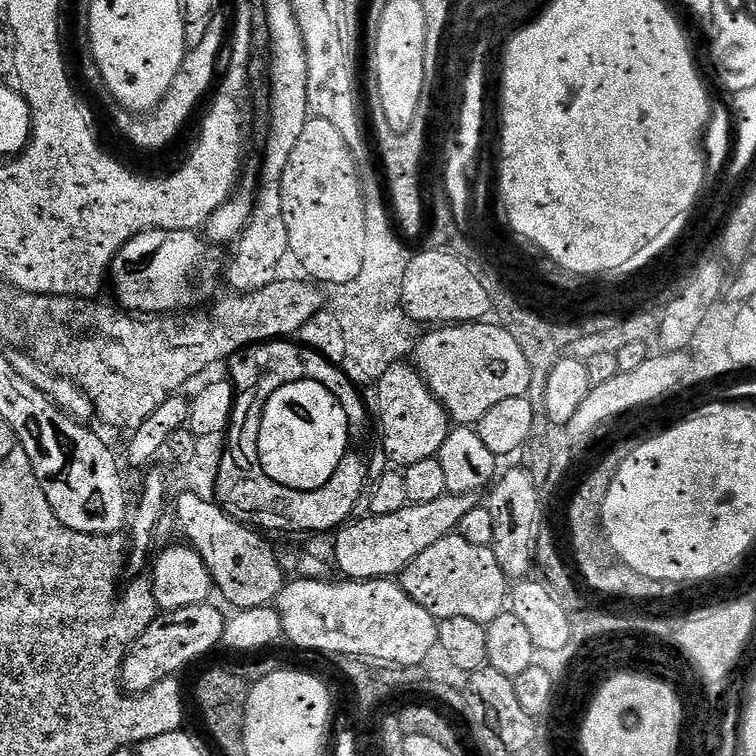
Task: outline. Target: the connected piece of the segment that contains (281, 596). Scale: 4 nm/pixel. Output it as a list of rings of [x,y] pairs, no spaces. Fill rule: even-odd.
[[[292,578],[285,583],[282,591],[277,594],[274,601],[274,607],[278,615],[281,616],[281,630],[283,632],[283,639],[292,643],[296,648],[305,648],[308,652],[336,652],[337,657],[351,656],[367,658],[372,662],[379,662],[384,666],[399,666],[407,670],[412,670],[415,664],[423,665],[430,654],[430,650],[434,649],[438,644],[438,621],[436,617],[429,614],[426,610],[422,610],[422,606],[418,606],[418,602],[414,602],[414,598],[410,598],[404,593],[403,588],[395,579],[385,578],[383,580],[350,580],[347,578],[340,578],[340,581],[335,584],[332,578],[325,578],[322,580],[302,580],[299,578]]]

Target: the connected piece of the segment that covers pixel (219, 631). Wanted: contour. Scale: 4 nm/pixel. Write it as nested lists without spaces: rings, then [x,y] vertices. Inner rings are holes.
[[[213,603],[177,608],[159,615],[128,649],[121,668],[121,687],[129,695],[151,691],[160,681],[177,675],[196,658],[222,644],[227,617]]]

